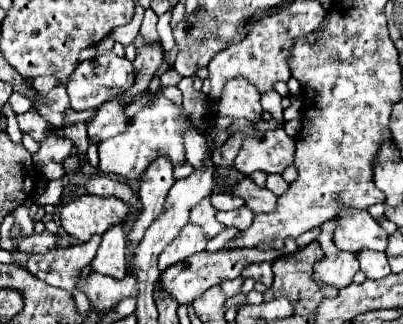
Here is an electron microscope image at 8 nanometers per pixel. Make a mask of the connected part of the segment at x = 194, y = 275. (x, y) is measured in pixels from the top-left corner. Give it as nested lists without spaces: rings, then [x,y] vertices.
[[[240,248],[240,250],[220,250],[220,252],[200,252],[200,254],[194,254],[178,264],[172,264],[170,268],[166,268],[160,276],[160,280],[156,282],[156,286],[160,286],[164,292],[168,292],[168,296],[176,298],[178,304],[184,304],[188,306],[194,298],[202,296],[204,290],[208,290],[210,286],[214,284],[220,284],[222,280],[228,280],[228,278],[236,278],[242,274],[242,270],[252,264],[252,262],[264,262],[264,260],[270,260],[274,262],[276,258],[280,258],[280,254],[284,254],[282,250],[260,250],[260,248]]]

